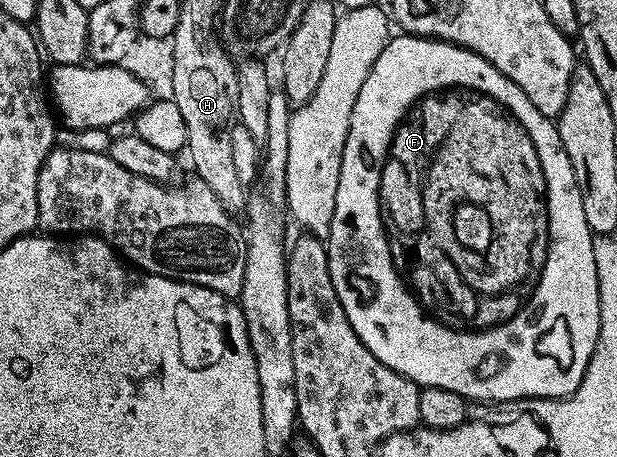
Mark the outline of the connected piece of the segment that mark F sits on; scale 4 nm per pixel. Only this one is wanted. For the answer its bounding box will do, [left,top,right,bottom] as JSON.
[327,36,601,404]

